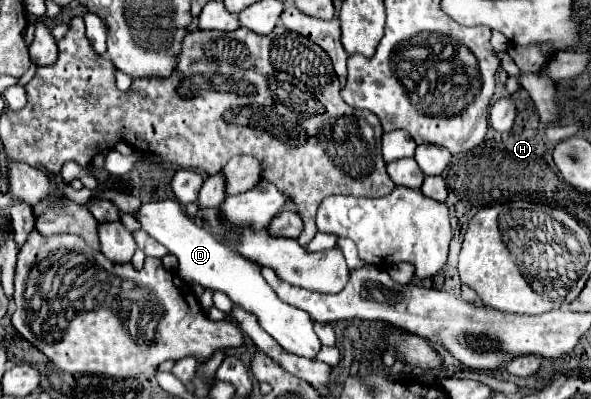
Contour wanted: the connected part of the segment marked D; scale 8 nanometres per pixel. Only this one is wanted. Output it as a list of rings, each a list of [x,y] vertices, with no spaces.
[[[163,200],[163,202],[143,202],[137,212],[133,212],[141,228],[153,236],[157,242],[161,242],[171,254],[179,258],[177,274],[193,284],[201,284],[203,288],[221,290],[225,292],[235,304],[243,306],[245,310],[253,312],[259,318],[259,324],[269,332],[285,350],[305,356],[309,360],[317,358],[317,352],[321,350],[321,342],[313,330],[313,322],[307,312],[293,308],[277,298],[277,294],[271,290],[271,286],[263,280],[261,270],[255,262],[243,258],[237,252],[231,252],[223,246],[219,238],[215,238],[211,232],[207,232],[203,226],[195,224],[177,200]]]

